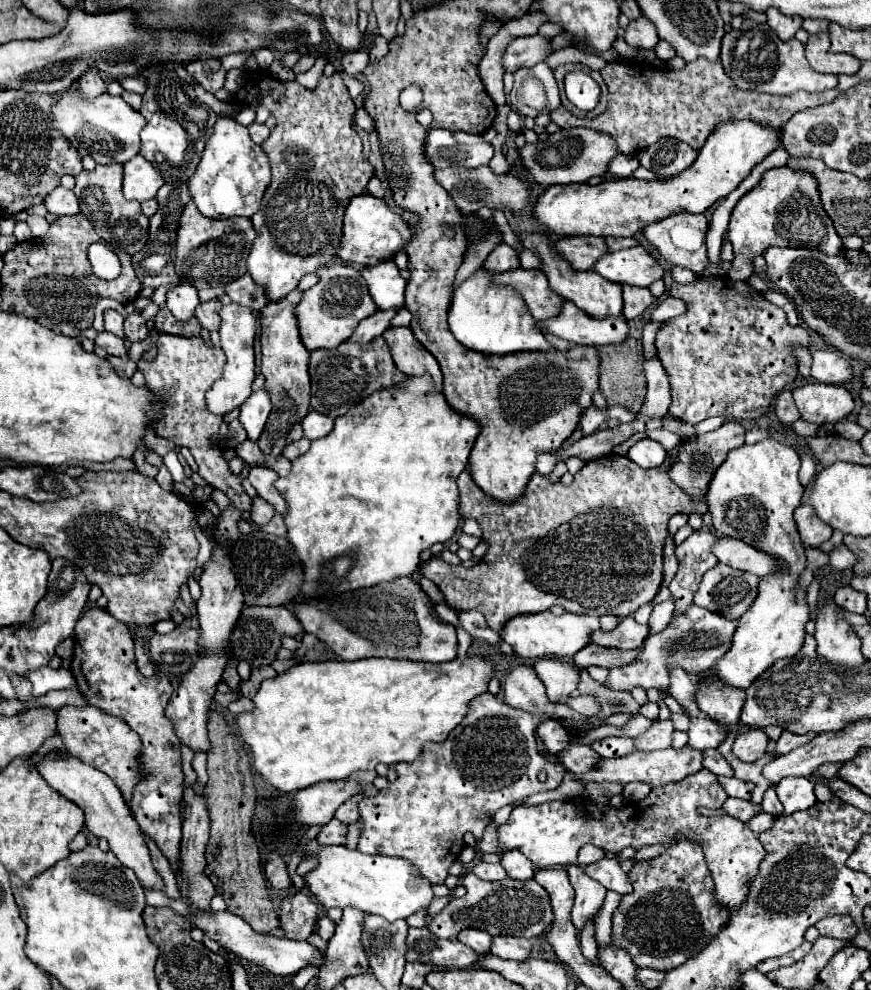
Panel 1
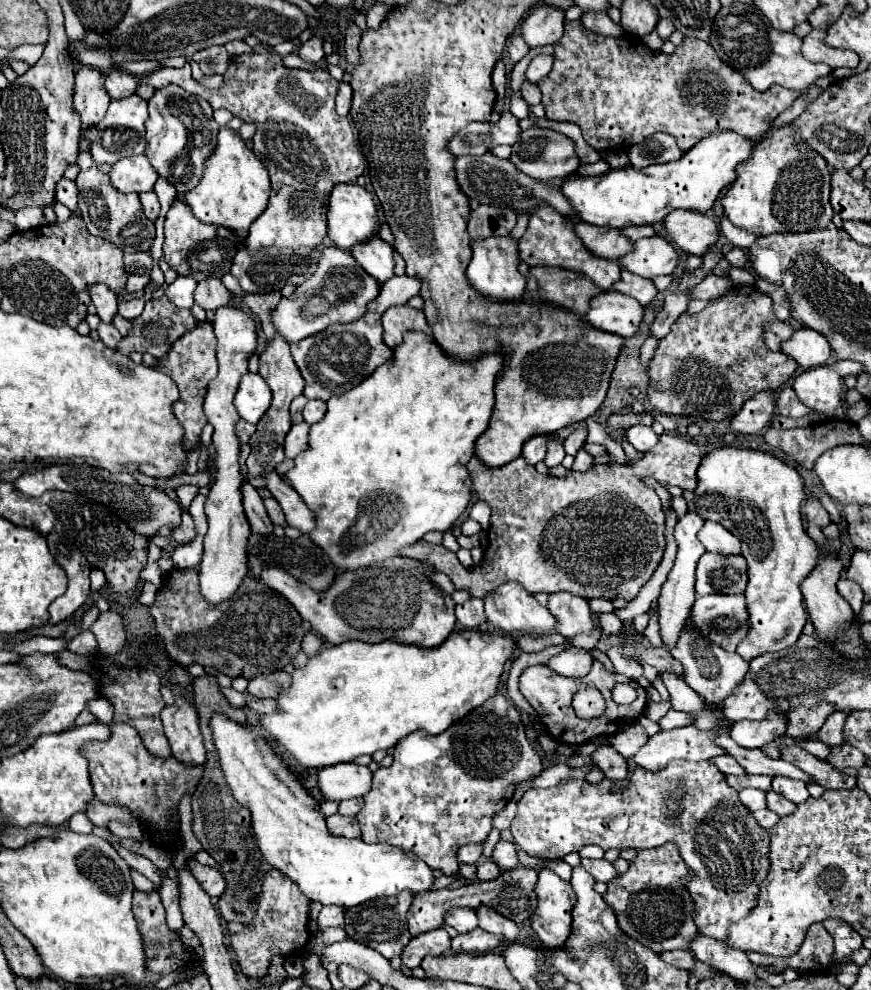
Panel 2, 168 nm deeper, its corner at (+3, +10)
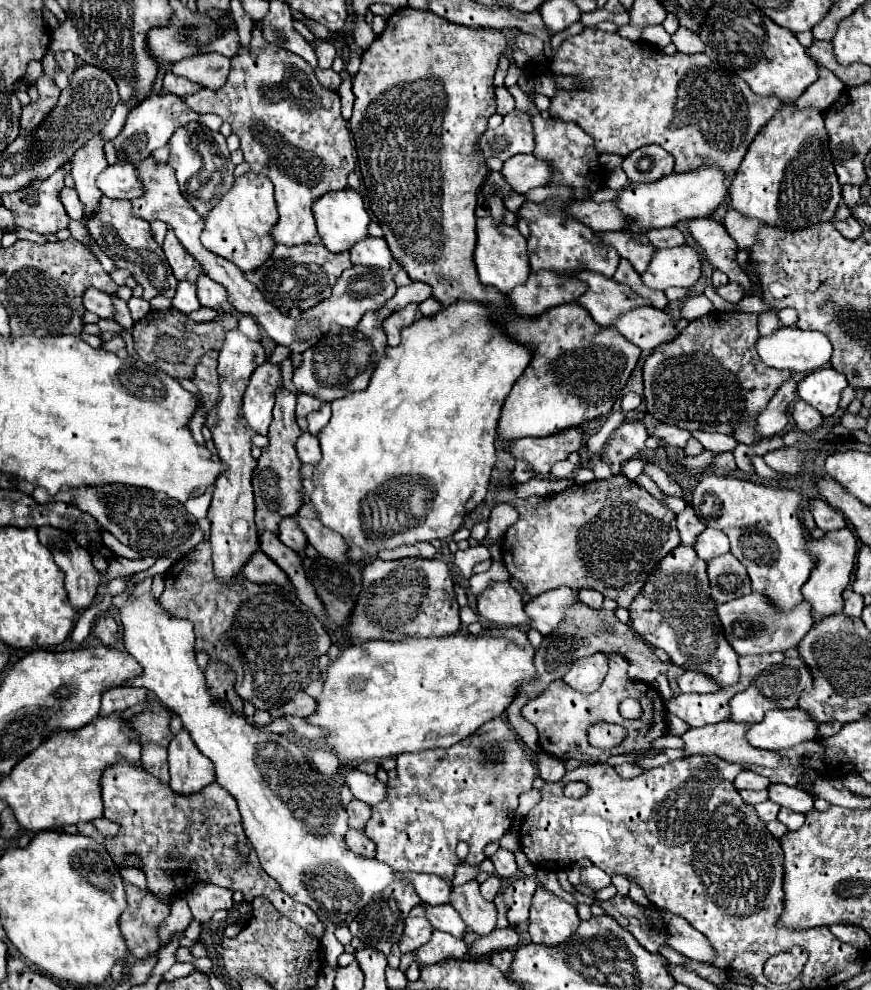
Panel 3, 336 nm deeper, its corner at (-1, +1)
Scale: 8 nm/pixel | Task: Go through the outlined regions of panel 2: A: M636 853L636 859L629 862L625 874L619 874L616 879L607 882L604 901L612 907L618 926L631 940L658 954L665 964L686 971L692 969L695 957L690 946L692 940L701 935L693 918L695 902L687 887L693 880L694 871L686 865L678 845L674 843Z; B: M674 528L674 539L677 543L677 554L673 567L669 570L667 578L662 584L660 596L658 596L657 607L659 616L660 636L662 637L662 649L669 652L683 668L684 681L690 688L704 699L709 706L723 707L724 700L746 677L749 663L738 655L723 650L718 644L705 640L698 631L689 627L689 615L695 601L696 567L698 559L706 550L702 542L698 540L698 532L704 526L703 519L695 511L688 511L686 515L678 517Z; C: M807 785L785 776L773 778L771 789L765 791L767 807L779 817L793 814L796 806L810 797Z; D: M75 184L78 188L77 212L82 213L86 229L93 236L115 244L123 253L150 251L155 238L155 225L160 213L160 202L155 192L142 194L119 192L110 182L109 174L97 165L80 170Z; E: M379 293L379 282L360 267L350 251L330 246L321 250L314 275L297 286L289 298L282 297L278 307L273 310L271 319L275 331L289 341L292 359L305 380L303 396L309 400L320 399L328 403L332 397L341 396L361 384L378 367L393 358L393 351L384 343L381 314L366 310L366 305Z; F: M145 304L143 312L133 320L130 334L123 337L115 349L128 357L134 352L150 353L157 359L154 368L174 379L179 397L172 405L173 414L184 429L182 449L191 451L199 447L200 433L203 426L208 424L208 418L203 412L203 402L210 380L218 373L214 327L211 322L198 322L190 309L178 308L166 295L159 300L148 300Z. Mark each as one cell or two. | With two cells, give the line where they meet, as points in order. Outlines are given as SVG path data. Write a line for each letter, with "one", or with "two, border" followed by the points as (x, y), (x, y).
A: two, border (689, 951), (684, 949), (666, 950), (659, 955)
B: two, border (687, 621), (681, 629), (677, 641), (670, 649), (670, 653)
C: two, border (771, 789), (784, 796), (796, 805)
D: two, border (139, 194), (138, 198), (141, 208), (144, 214), (153, 222)
E: two, border (366, 310), (354, 321), (332, 323), (316, 333), (289, 343)
F: two, border (199, 322), (183, 333), (171, 345), (168, 351), (157, 359)

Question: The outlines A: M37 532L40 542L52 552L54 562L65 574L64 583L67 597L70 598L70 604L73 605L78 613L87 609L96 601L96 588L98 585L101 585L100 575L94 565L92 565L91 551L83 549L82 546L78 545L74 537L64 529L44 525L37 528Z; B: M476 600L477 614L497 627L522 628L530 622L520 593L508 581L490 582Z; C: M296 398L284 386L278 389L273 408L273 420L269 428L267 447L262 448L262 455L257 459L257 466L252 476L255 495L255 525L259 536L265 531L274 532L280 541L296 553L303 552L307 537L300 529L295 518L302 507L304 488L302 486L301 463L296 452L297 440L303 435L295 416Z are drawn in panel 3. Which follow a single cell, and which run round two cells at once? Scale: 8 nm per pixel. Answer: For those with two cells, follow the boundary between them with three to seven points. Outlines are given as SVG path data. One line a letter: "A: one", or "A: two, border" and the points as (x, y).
A: one
B: one
C: two, border (294, 517), (285, 516), (279, 522), (277, 536)

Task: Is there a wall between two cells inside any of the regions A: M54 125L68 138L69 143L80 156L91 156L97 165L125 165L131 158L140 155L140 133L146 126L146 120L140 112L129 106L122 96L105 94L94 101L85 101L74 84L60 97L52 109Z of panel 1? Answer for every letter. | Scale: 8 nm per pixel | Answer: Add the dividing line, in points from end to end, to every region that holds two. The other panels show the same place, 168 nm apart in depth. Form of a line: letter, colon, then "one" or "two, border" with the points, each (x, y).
A: one

